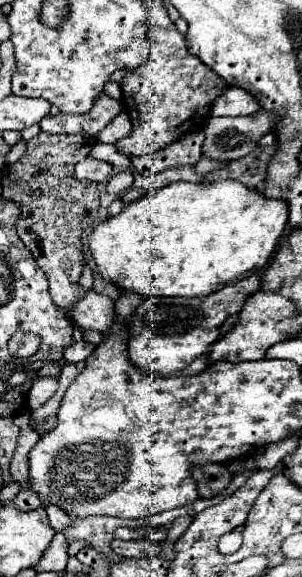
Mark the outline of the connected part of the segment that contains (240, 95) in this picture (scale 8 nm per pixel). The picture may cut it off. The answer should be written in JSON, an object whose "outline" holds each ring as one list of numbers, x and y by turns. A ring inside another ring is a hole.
{"outline":[[226,88,212,104,214,116,248,116,258,110,260,106,254,96,242,88]]}

